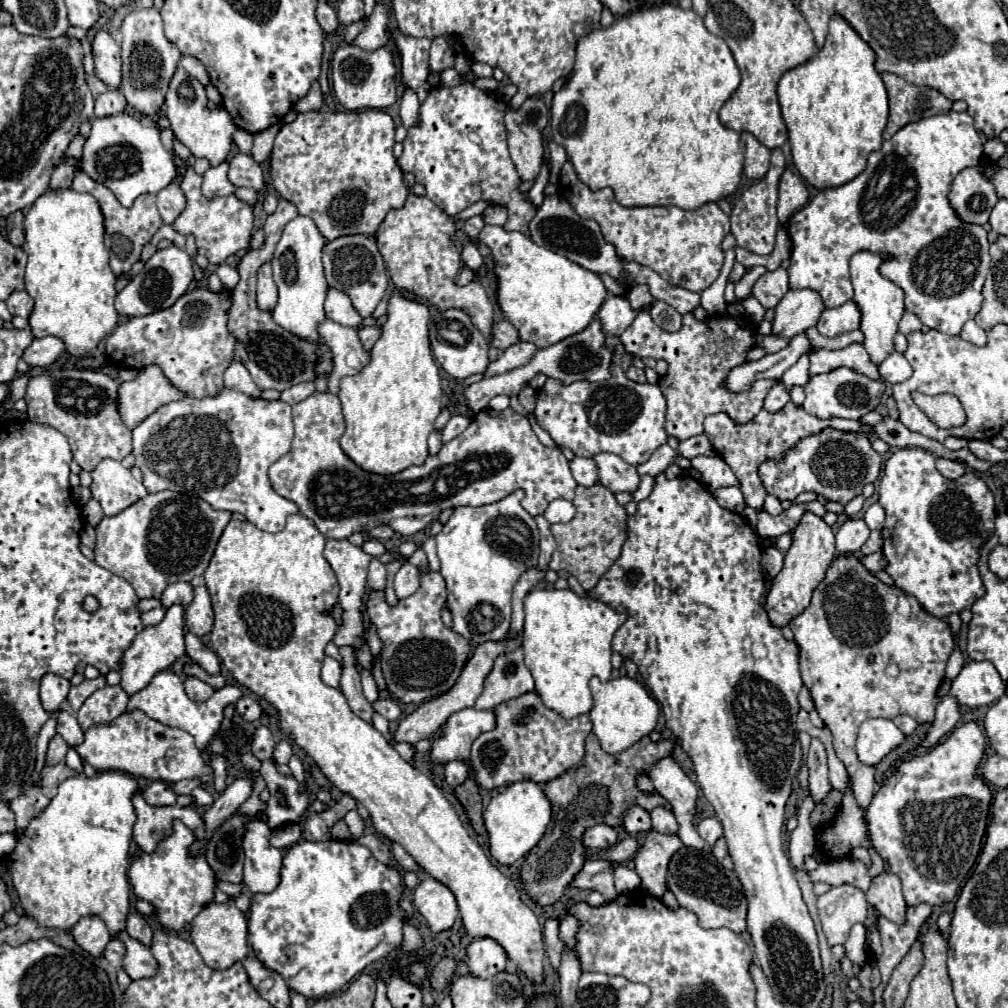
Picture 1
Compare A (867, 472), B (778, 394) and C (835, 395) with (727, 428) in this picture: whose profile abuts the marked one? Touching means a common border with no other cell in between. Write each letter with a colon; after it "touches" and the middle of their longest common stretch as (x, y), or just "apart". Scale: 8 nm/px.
A: touches (793, 445)
B: touches (777, 411)
C: touches (827, 418)

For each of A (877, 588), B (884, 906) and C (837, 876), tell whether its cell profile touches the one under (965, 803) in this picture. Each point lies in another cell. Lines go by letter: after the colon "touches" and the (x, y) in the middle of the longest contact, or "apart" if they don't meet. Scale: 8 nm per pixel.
A: touches (858, 804)
B: touches (900, 884)
C: touches (838, 859)

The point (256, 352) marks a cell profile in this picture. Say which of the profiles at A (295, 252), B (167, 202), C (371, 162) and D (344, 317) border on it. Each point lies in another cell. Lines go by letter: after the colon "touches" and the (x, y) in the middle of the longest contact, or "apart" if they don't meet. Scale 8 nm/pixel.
A: touches (301, 338)
B: apart
C: touches (290, 201)
D: apart

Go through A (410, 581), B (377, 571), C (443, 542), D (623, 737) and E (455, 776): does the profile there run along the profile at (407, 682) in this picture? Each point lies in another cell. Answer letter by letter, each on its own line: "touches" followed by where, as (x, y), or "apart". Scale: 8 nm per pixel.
A: touches (414, 592)
B: touches (375, 591)
C: touches (445, 586)
D: apart
E: apart

